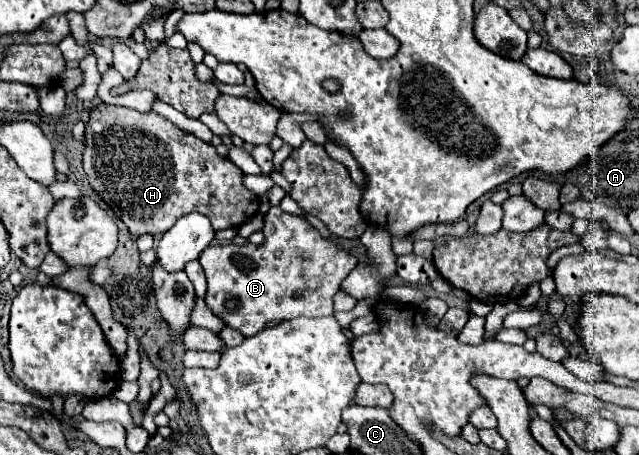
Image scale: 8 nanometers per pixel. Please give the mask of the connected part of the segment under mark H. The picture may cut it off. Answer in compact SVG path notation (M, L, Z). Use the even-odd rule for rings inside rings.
M98 105L90 111L90 121L86 125L86 147L82 157L88 183L124 221L132 235L164 233L190 211L206 215L212 221L214 229L220 231L226 227L242 225L260 207L258 195L250 193L242 185L242 171L228 157L220 157L214 145L178 129L172 121L158 115L156 111L140 113L136 109L120 105Z

